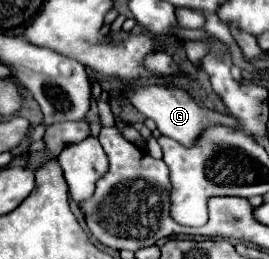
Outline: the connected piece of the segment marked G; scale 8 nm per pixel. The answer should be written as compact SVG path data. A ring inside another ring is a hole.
M130 86L132 92L128 94L128 100L146 116L146 118L152 118L158 126L158 130L180 142L182 146L192 146L196 144L198 136L202 136L202 132L208 128L208 126L221 125L236 125L236 120L230 118L230 115L218 114L214 110L208 110L204 106L200 106L188 92L180 90L180 88L162 88L162 86Z

